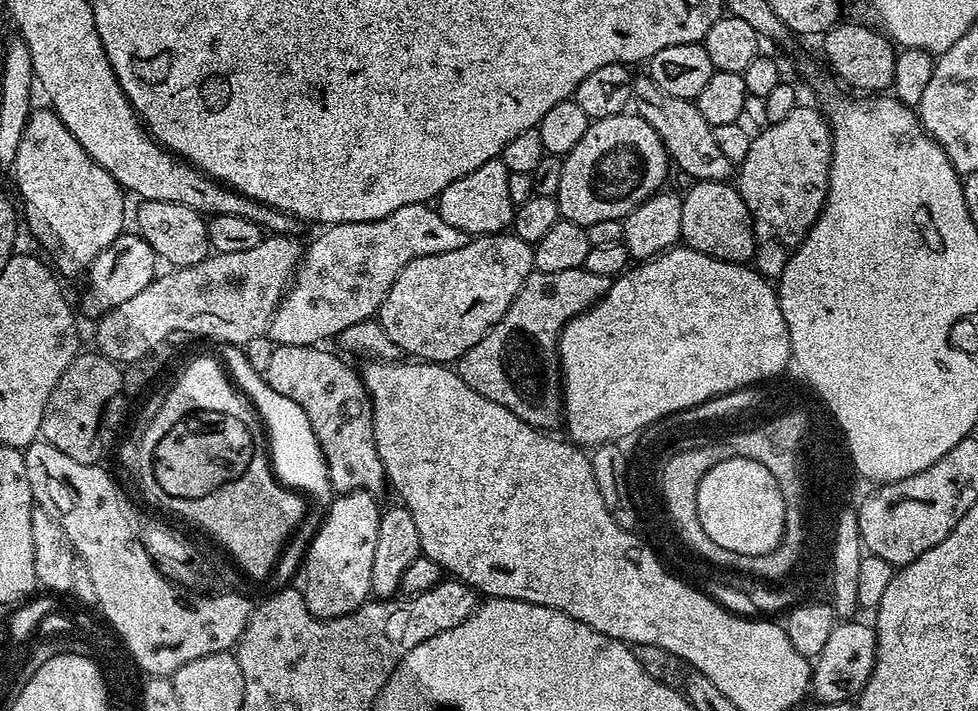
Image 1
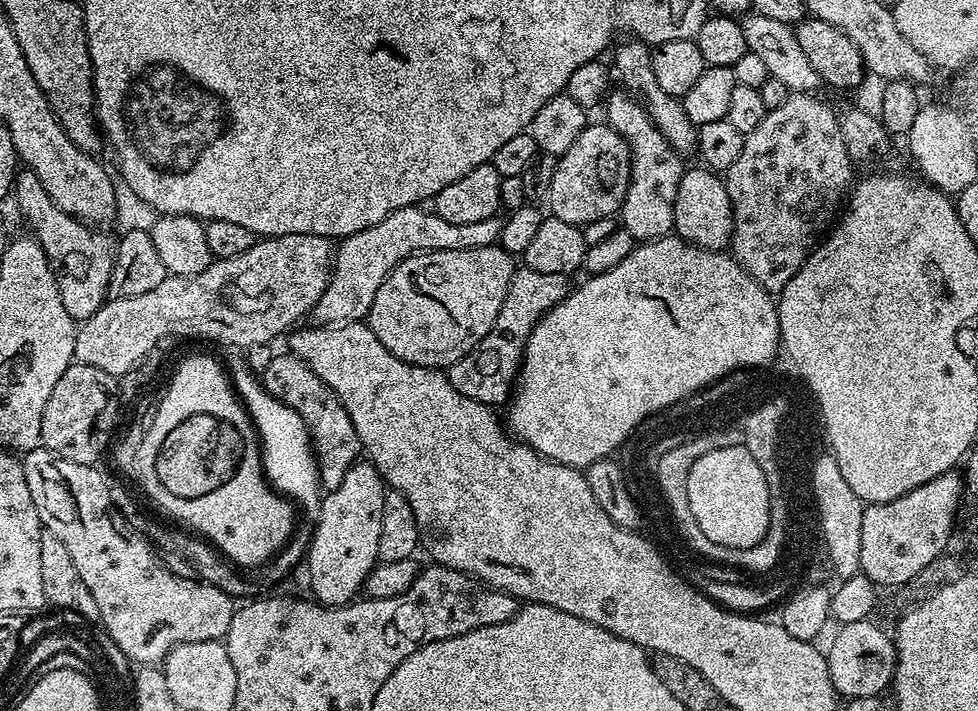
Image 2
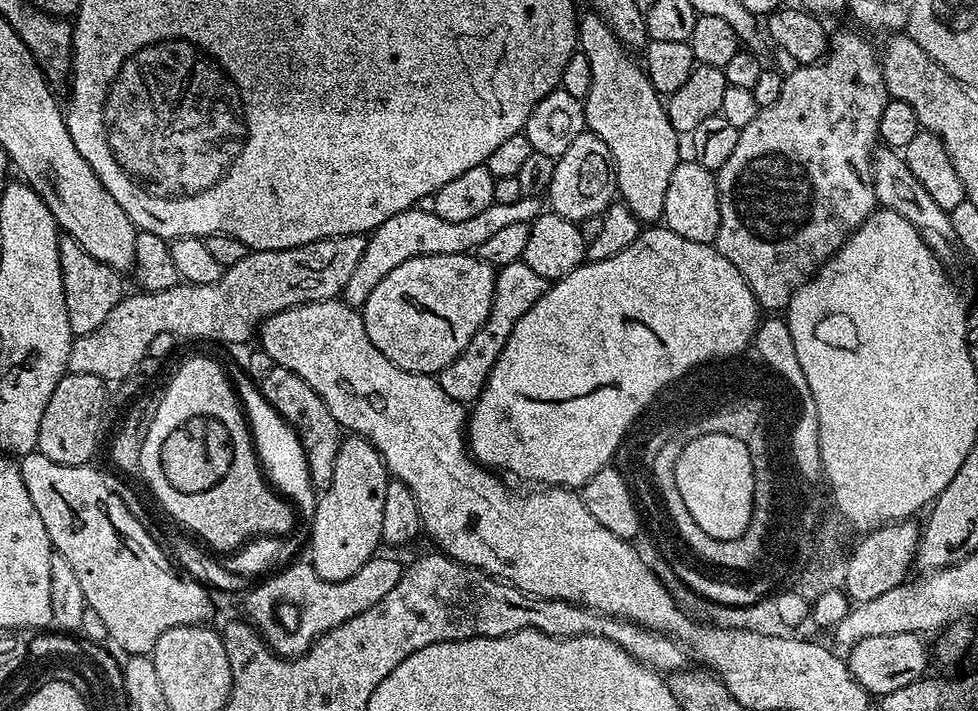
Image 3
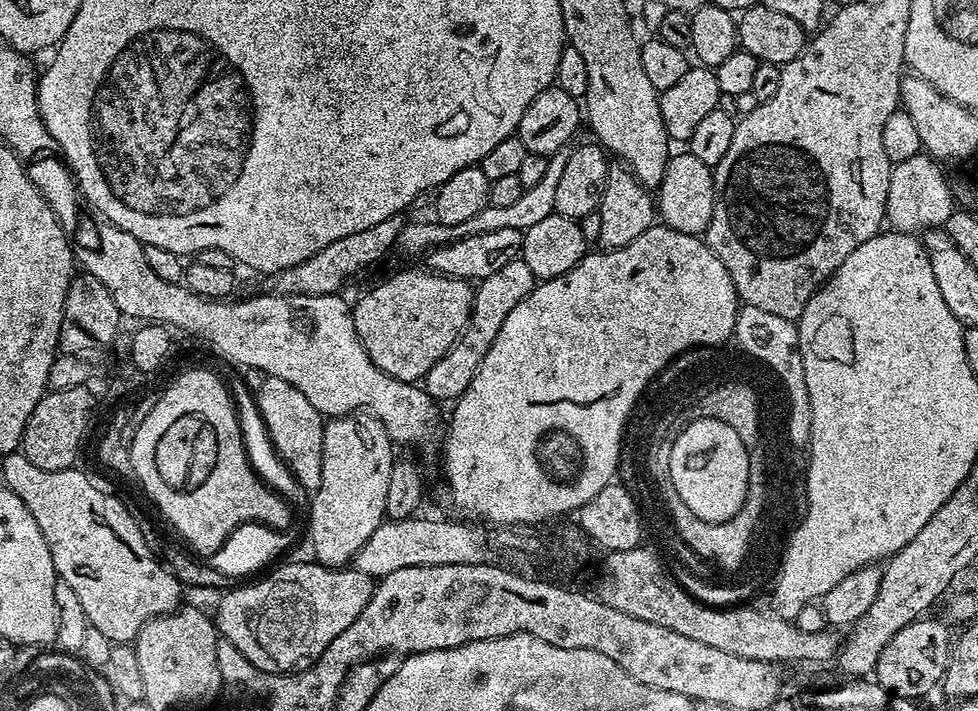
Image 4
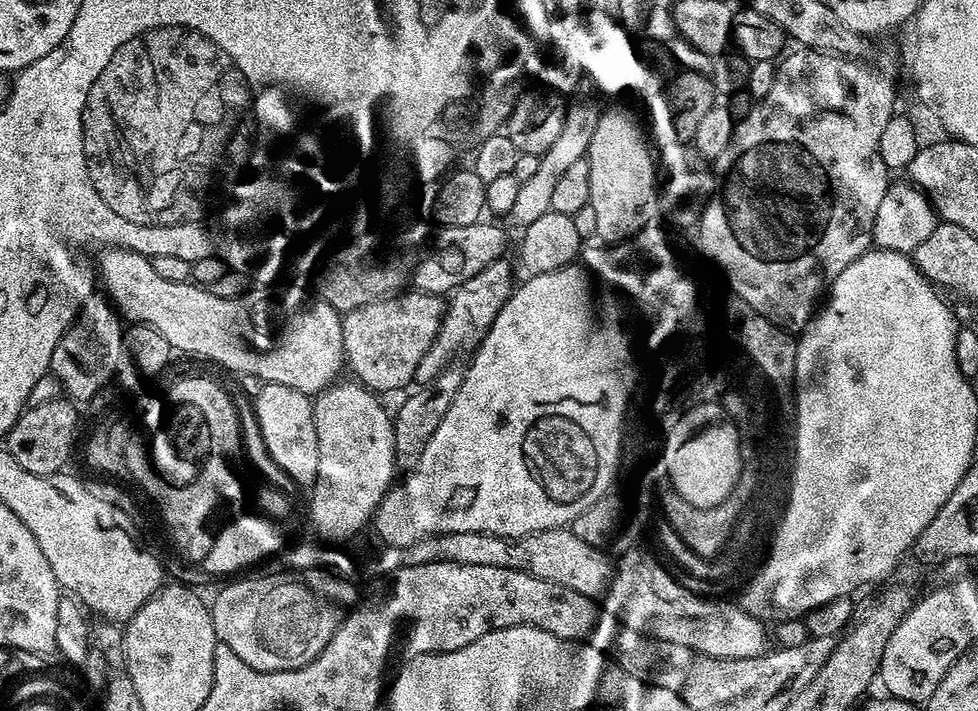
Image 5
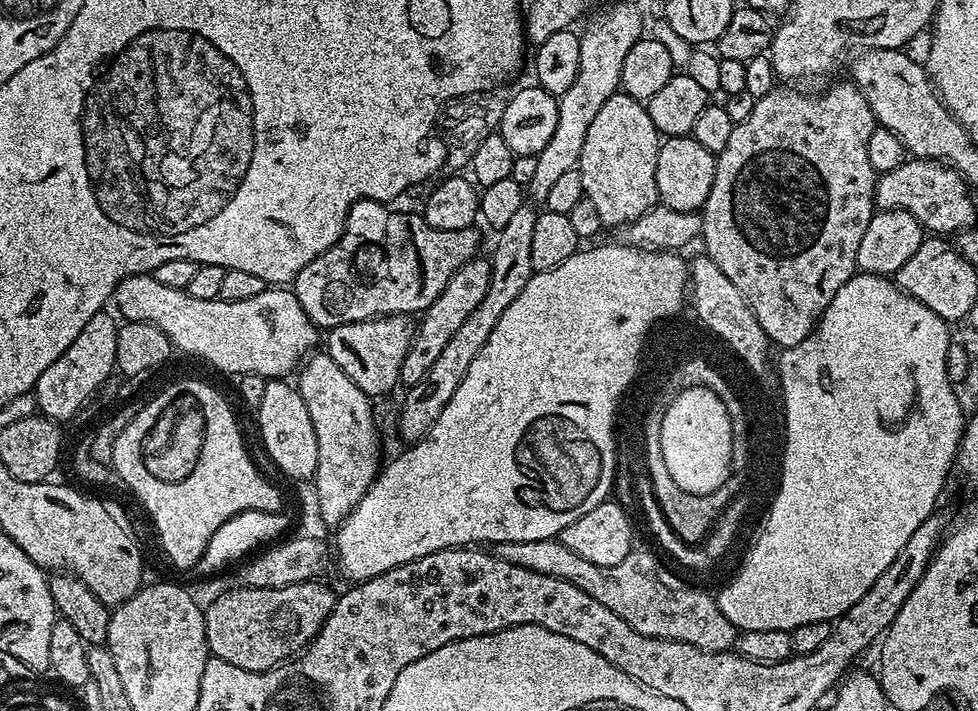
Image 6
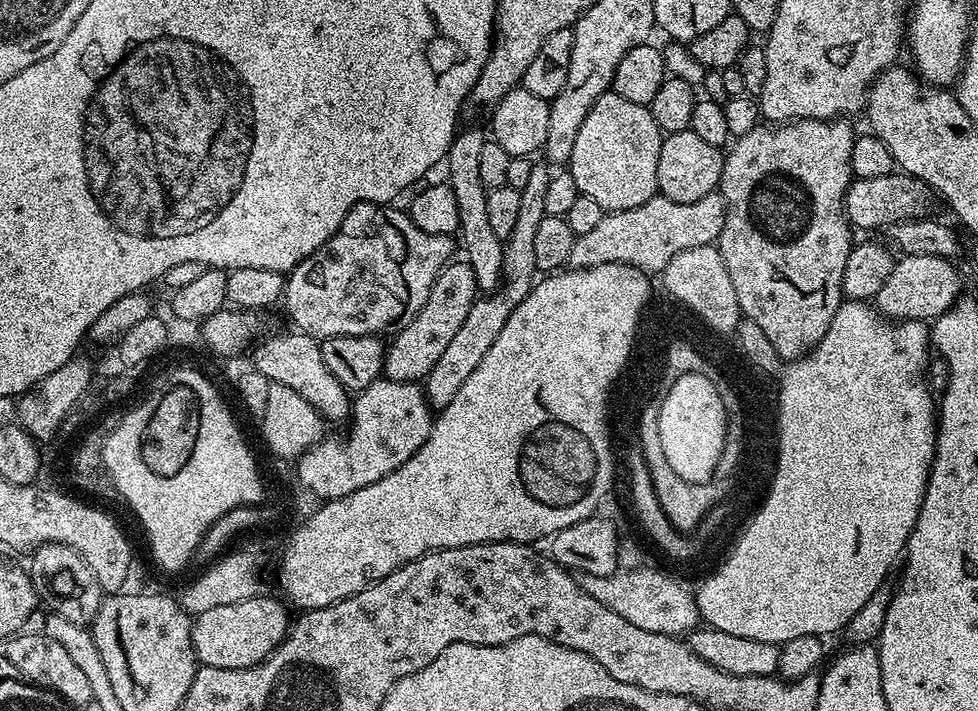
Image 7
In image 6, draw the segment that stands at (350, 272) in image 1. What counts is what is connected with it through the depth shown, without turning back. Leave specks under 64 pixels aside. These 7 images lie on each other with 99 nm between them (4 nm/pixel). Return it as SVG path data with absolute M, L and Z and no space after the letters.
M612 4L597 20L589 22L585 32L579 33L578 78L574 78L574 86L570 86L566 94L558 97L558 126L550 142L546 142L546 150L536 157L538 166L534 170L534 178L530 178L526 185L527 195L533 201L544 201L546 194L550 194L551 188L562 179L562 174L579 165L582 145L586 142L586 134L590 134L590 122L594 122L606 98L610 98L620 88L622 62L626 54L630 54L630 46L642 38L643 32L640 31L643 28L644 20L634 5Z

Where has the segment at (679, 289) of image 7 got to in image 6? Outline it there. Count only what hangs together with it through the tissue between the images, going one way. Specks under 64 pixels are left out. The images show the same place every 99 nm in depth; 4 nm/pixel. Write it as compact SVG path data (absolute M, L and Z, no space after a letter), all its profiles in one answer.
M707 254L699 255L690 260L690 279L695 283L696 303L699 305L700 314L716 332L720 333L720 336L732 341L732 347L752 364L752 368L765 372L770 367L770 360L768 361L770 341L766 330L758 326L758 318L754 318L738 286L734 286L734 282L730 282L730 278L726 278L726 274L718 270L718 266L714 266L714 262Z

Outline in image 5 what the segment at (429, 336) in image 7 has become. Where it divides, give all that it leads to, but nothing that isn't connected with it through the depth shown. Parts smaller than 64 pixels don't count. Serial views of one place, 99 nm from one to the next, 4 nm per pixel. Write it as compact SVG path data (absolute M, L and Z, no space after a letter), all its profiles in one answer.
M501 258L490 262L486 270L478 270L474 278L466 278L466 282L459 284L447 297L442 326L430 350L426 350L422 362L418 362L415 379L417 385L423 386L438 378L438 374L442 374L442 370L446 370L457 359L459 352L471 354L482 343L494 318L498 318L498 310L502 310L502 306L506 306L512 296L514 279L512 280L512 268L506 261L507 259Z

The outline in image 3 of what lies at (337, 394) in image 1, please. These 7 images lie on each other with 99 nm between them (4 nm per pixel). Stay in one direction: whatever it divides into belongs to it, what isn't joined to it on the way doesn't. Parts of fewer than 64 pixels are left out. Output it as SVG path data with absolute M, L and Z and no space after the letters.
M272 367L270 374L266 374L266 378L259 380L258 385L266 402L300 437L313 487L316 490L328 488L330 478L334 478L334 458L338 458L338 450L342 443L342 429L334 414L326 410L326 402L322 402L322 398L318 398L318 394L314 394L314 390L310 390L310 386L302 382L302 378L298 378L298 374L285 368Z

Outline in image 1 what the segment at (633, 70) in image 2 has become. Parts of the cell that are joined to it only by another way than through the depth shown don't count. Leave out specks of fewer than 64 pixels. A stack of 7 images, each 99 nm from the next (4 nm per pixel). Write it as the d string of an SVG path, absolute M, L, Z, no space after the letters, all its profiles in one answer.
M641 74L632 81L631 103L634 105L635 115L650 122L650 126L654 126L658 138L662 138L668 151L669 161L675 167L677 164L686 175L692 176L693 181L727 181L731 172L733 175L734 165L730 162L730 158L726 158L726 154L722 154L722 150L718 150L718 142L714 142L712 125L706 122L706 118L702 118L702 114L693 101L674 98L670 94L666 94L666 90L662 90L656 85L651 76Z

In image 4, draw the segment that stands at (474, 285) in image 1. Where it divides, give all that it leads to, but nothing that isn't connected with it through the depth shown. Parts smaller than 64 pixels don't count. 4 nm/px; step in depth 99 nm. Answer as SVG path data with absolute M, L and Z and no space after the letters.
M408 268L405 272L396 272L389 280L384 280L381 284L376 284L357 304L352 308L352 317L356 323L356 332L360 336L360 340L366 346L366 352L370 354L370 358L376 366L386 374L390 374L399 380L410 380L413 382L423 381L425 374L430 370L430 366L434 366L434 362L438 362L438 358L442 358L442 354L446 354L446 350L450 350L450 346L454 346L454 342L460 339L464 332L464 327L468 324L468 319L472 317L472 298L474 288L469 281L459 280L454 276L441 276L440 273L420 268Z

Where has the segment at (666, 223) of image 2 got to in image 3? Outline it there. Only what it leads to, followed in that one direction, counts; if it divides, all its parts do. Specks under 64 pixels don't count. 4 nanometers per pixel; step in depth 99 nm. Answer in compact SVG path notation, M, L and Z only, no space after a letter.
M588 10L579 17L578 48L590 61L590 94L583 101L587 131L602 138L610 150L622 203L641 222L659 221L664 215L670 174L682 159L681 133L670 126L665 101L648 81L647 71L595 11Z

